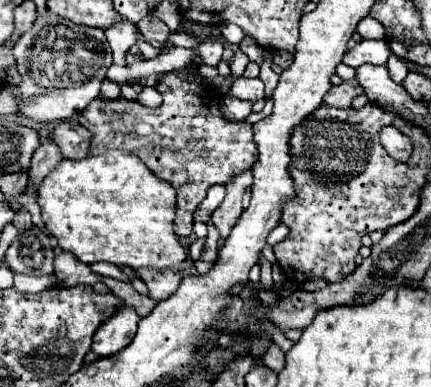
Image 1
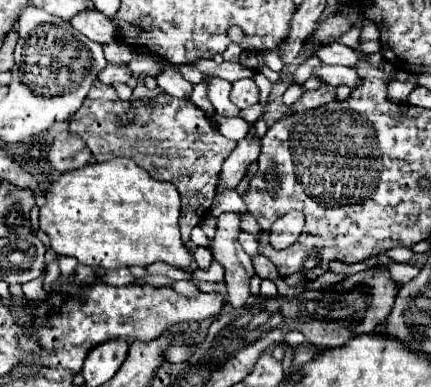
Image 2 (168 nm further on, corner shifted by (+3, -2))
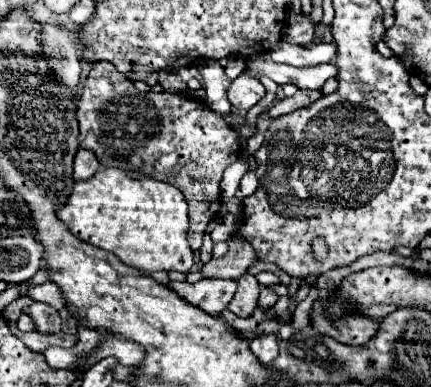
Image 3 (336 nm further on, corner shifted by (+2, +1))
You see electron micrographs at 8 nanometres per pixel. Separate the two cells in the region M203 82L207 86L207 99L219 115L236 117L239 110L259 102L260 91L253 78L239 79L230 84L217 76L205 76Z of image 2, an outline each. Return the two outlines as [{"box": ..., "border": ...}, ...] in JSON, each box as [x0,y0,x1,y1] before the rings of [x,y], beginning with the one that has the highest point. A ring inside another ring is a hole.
[{"box":[203,76,238,117],"border":[[[205,76],[203,82],[206,82],[207,99],[214,106],[215,113],[225,117],[238,116],[238,107],[233,105],[229,97],[232,90],[232,84],[229,81],[217,76]]]},{"box":[230,78,260,110],"border":[[[253,78],[239,79],[232,84],[230,100],[238,110],[243,110],[259,102],[260,91]]]}]

